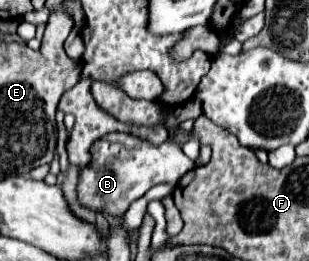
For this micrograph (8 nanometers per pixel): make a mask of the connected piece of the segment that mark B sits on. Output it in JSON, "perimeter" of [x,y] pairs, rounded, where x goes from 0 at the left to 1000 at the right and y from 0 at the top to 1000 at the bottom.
{"perimeter":[[[350,513],[304,544],[291,636],[259,651],[252,759],[291,805],[395,828],[414,789],[460,759],[492,713],[524,697],[570,713],[602,659],[628,651],[628,636],[634,628],[589,582],[589,567],[550,536],[524,559],[485,559],[414,513]]]}

